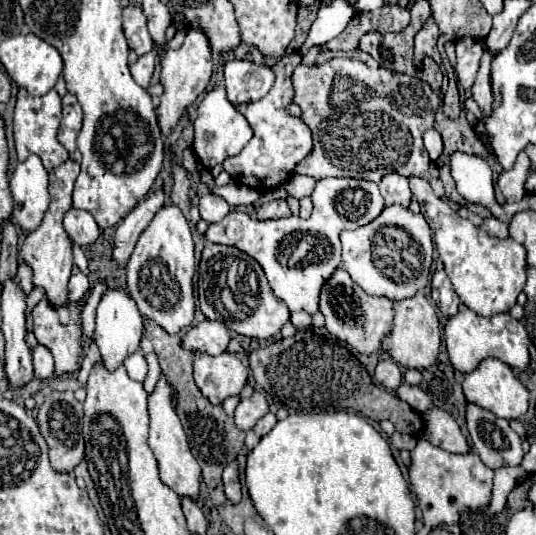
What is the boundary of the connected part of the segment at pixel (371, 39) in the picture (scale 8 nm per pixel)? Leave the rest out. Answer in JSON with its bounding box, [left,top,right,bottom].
[360,32,382,56]

